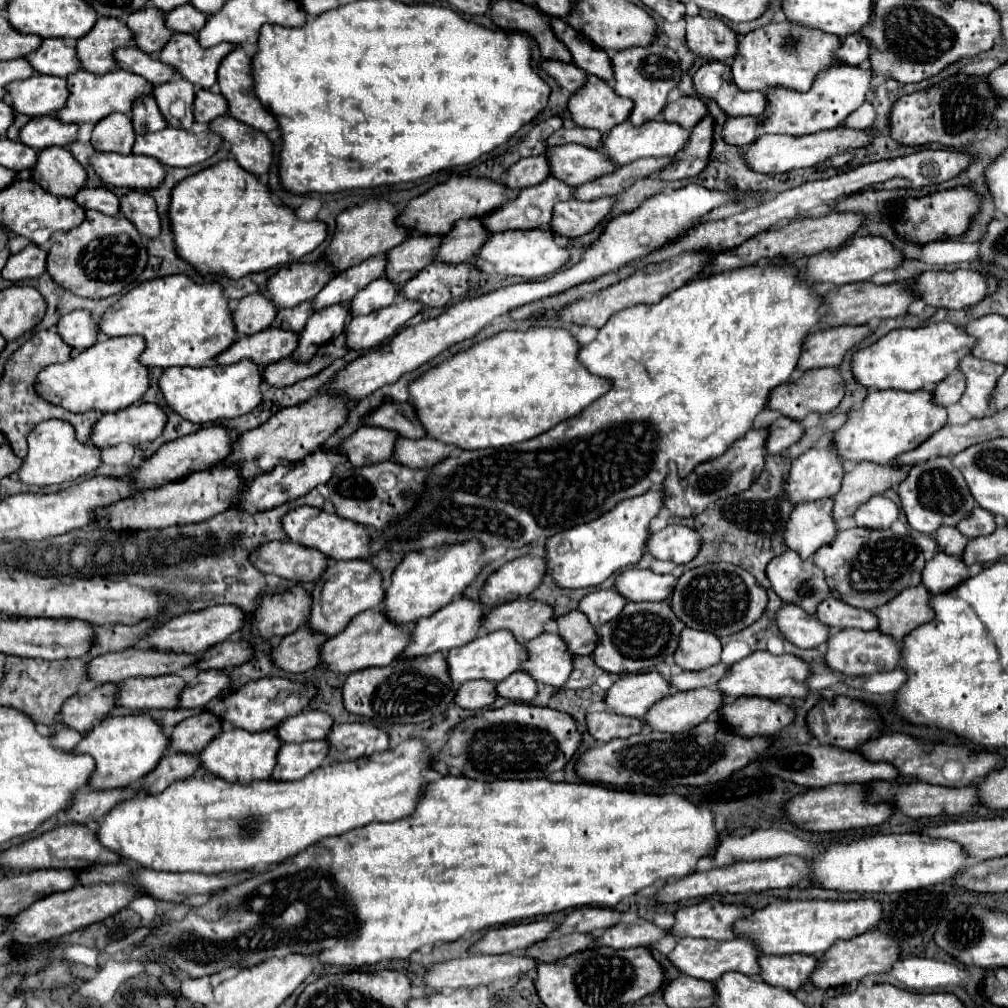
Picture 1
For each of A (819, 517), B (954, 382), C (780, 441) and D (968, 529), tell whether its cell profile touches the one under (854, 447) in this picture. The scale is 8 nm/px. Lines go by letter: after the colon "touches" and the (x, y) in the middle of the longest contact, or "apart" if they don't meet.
A: apart
B: touches (933, 401)
C: apart
D: apart

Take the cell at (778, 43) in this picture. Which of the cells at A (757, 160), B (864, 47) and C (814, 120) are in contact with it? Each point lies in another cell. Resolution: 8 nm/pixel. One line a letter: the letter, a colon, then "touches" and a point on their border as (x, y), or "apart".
A: apart
B: touches (838, 50)
C: touches (800, 90)

